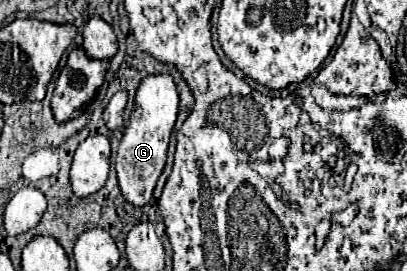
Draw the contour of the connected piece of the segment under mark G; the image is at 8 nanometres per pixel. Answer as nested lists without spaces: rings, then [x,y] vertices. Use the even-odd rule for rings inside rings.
[[[169,74],[147,76],[137,90],[131,122],[121,138],[117,158],[115,158],[115,170],[117,170],[121,194],[135,208],[145,206],[151,200],[153,188],[167,162],[167,146],[169,146],[171,130],[177,120],[177,112],[179,112],[179,94],[177,94],[177,86],[173,84],[173,78]]]

